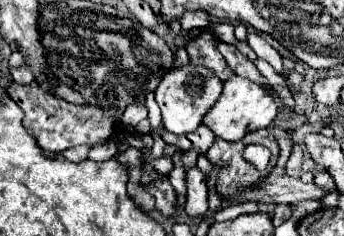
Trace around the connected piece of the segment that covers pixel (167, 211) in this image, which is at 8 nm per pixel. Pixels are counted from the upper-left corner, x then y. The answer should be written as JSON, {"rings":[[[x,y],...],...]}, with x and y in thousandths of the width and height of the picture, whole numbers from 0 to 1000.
{"rings":[[[483,746],[448,763],[436,788],[424,788],[424,814],[436,814],[453,839],[453,881],[477,915],[500,915],[512,890],[512,814],[494,780],[483,780]]]}

